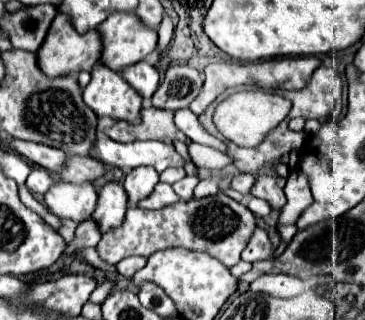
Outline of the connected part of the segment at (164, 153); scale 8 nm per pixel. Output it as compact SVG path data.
M98 132L92 156L108 166L122 168L124 172L136 166L154 166L158 172L164 172L166 168L186 166L186 158L178 154L176 148L166 142L146 140L146 142L120 144L110 140L104 132Z

